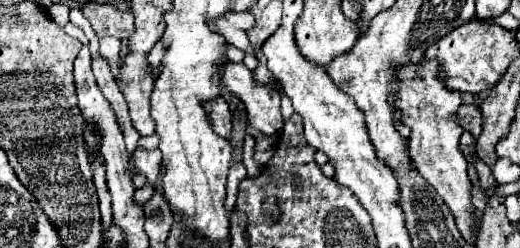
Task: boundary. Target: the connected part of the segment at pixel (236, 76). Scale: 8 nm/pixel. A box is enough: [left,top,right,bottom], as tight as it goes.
[222,64,282,136]

